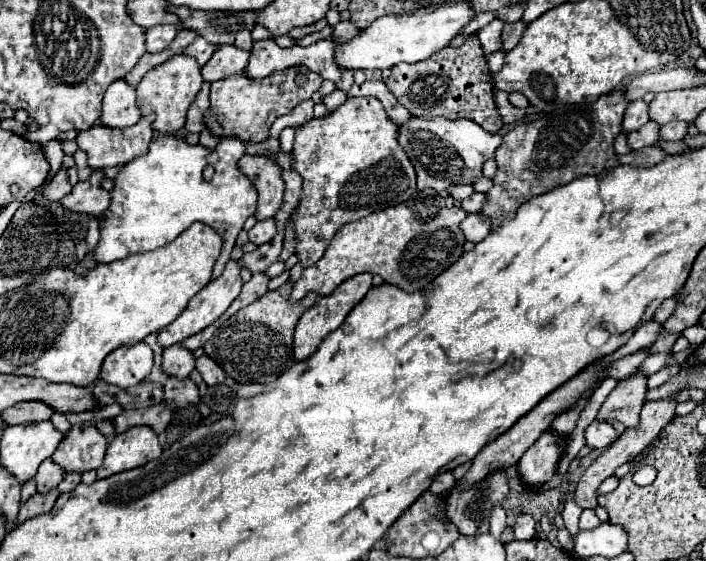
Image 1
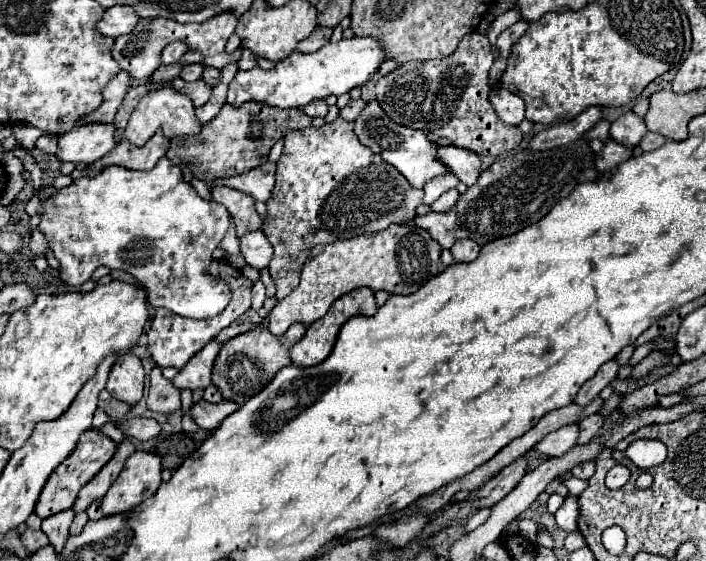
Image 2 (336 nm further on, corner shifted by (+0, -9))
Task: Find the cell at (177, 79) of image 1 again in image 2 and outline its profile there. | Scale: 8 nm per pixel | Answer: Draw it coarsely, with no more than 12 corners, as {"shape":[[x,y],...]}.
{"shape":[[171,85],[149,91],[133,109],[123,137],[145,145],[195,135],[195,105]]}

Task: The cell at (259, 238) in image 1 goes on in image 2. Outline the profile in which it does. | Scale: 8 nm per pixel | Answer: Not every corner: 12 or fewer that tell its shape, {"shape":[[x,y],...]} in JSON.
{"shape":[[263,231],[241,237],[247,265],[263,269],[273,257],[273,247]]}

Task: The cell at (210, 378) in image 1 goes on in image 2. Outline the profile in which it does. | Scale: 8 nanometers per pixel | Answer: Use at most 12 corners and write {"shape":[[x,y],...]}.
{"shape":[[207,343],[173,379],[175,387],[207,389],[221,343]]}

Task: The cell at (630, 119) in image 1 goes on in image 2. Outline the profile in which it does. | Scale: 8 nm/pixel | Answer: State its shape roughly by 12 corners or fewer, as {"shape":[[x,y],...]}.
{"shape":[[633,111],[611,125],[611,139],[635,147],[647,133]]}

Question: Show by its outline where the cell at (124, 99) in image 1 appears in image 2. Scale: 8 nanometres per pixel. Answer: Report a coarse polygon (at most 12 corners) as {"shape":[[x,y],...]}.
{"shape":[[113,123],[59,135],[59,161],[93,163],[115,145]]}

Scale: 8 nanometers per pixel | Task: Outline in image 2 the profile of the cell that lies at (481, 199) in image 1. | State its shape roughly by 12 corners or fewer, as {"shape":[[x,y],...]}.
{"shape":[[457,189],[443,193],[431,207],[447,213],[459,199]]}

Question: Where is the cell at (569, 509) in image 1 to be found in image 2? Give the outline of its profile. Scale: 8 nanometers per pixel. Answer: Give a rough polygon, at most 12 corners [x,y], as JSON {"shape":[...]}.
{"shape":[[569,495],[555,513],[557,525],[577,531],[579,501]]}

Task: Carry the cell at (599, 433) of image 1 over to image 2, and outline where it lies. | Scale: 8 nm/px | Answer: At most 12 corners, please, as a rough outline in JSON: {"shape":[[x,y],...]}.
{"shape":[[579,425],[553,431],[535,445],[547,457],[577,447]]}

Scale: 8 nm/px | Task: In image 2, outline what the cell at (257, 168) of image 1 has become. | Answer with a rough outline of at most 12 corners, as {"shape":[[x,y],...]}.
{"shape":[[225,185],[211,197],[233,215],[237,237],[257,231],[263,219],[255,201]]}

